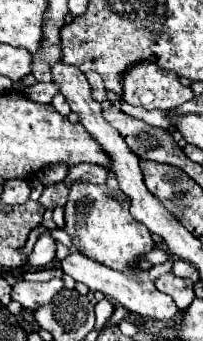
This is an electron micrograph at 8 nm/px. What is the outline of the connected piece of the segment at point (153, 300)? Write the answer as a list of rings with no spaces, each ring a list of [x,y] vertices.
[[[71,252],[69,256],[65,256],[65,260],[59,262],[61,264],[61,270],[71,276],[73,280],[85,284],[91,292],[99,290],[103,292],[107,298],[113,298],[117,300],[123,308],[127,308],[129,312],[135,312],[139,316],[147,316],[147,318],[153,318],[153,320],[163,320],[163,322],[177,322],[177,318],[181,316],[179,308],[175,308],[175,302],[171,300],[171,296],[167,294],[161,294],[155,284],[149,280],[147,276],[147,270],[151,268],[151,264],[147,260],[143,260],[143,272],[137,274],[137,276],[125,276],[121,272],[115,272],[87,256],[81,256],[79,252]]]

